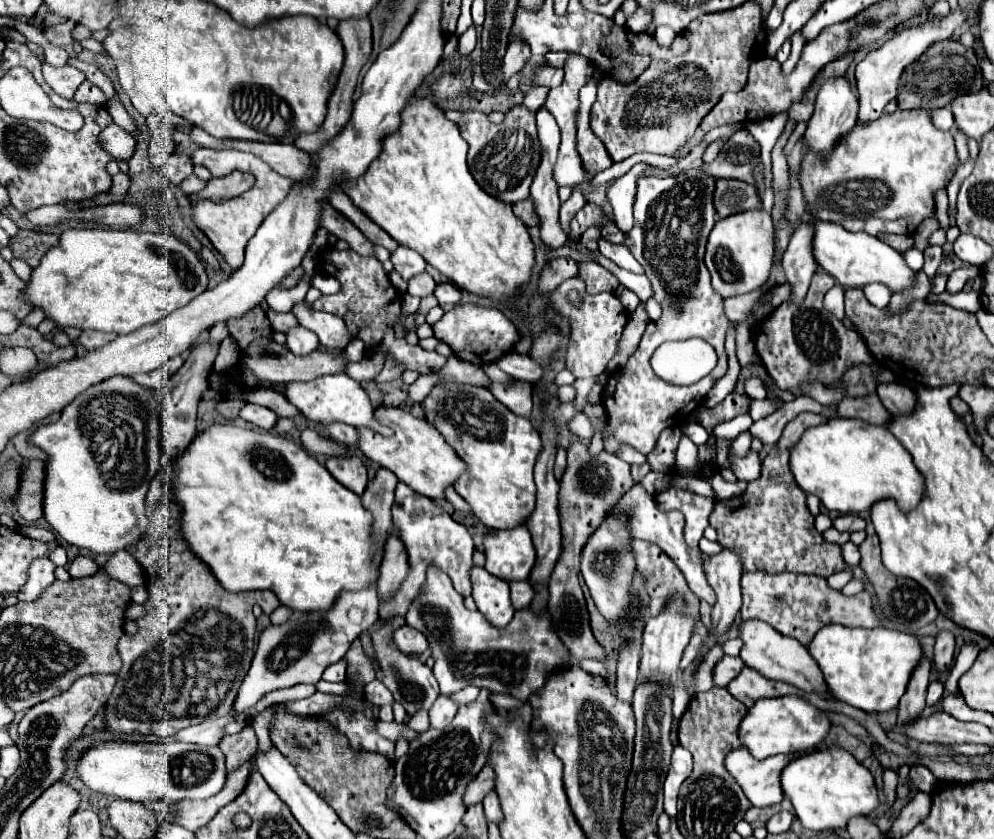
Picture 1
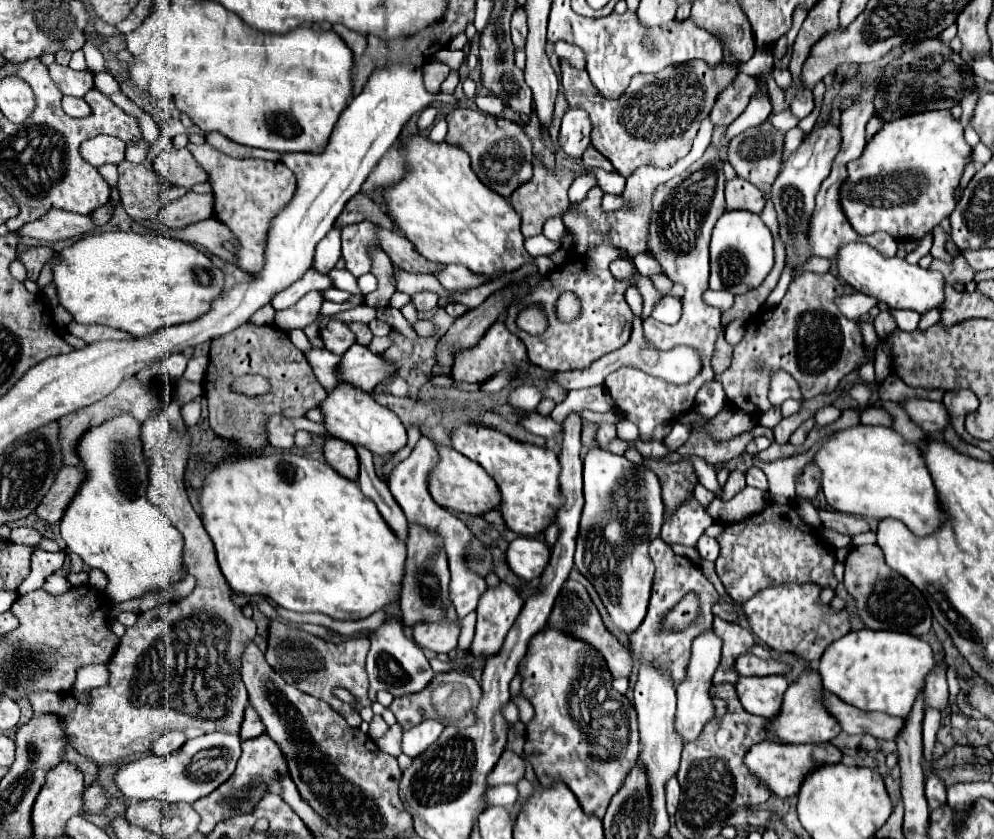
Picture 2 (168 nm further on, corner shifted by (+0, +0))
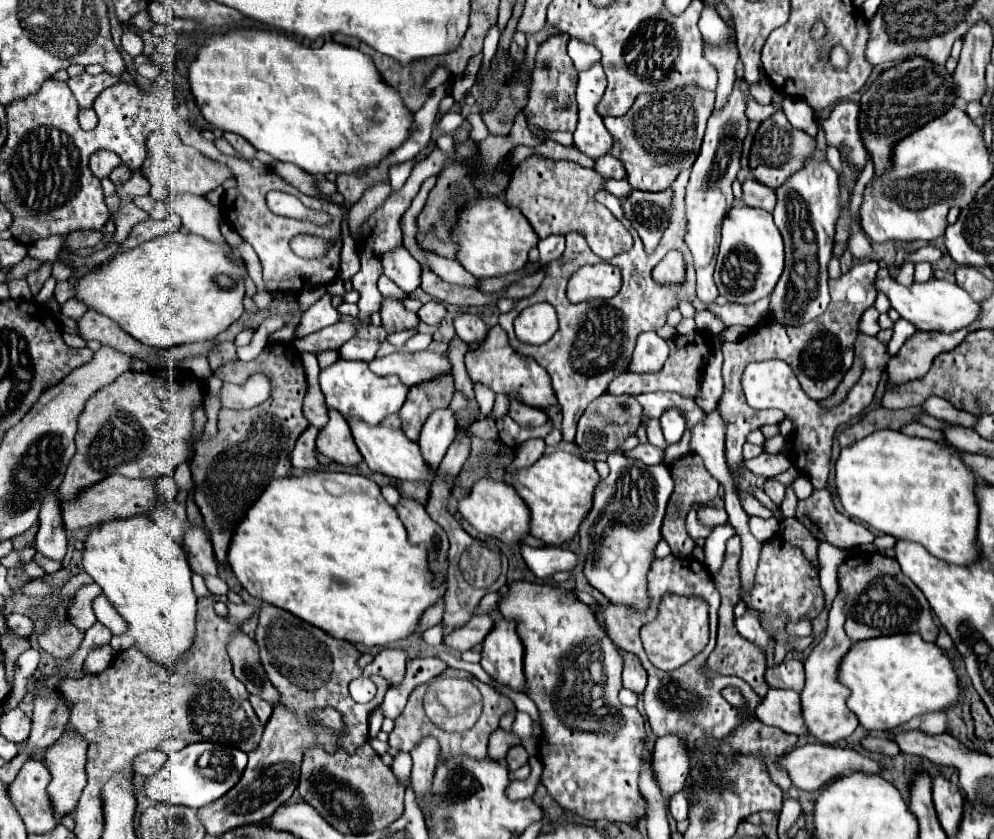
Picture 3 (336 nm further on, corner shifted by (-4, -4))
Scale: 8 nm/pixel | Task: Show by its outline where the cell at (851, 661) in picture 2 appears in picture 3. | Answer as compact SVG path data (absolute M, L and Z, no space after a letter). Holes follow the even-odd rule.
M917 633L875 637L875 639L865 639L865 641L853 643L851 649L847 651L847 655L839 663L837 679L841 683L845 683L845 687L851 691L847 697L847 707L857 715L859 723L867 731L873 731L873 729L891 731L927 711L947 709L959 697L957 673L953 671L949 657L935 643L925 643Z

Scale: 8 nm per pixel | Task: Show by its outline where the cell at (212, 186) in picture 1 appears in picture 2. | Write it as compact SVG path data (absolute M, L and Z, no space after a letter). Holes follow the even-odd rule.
M189 191L181 199L167 203L159 211L159 217L155 219L155 223L175 229L175 227L185 227L185 225L197 223L211 215L213 215L213 195L199 195L199 193Z

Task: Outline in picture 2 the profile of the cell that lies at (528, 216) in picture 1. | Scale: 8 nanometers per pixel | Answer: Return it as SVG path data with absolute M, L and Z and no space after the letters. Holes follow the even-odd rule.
M533 161L533 177L523 183L523 187L519 187L517 191L513 191L513 195L509 197L511 205L515 207L515 211L521 215L521 233L525 237L533 237L539 235L543 229L543 223L551 217L563 215L569 209L569 197L567 191L571 187L571 183L575 181L577 173L571 169L561 169L561 167L547 167L539 161Z

